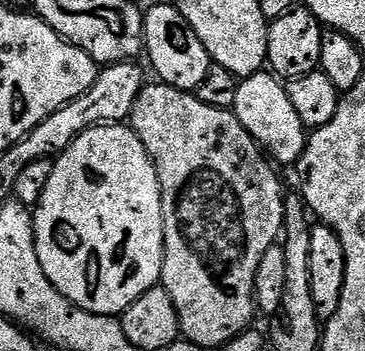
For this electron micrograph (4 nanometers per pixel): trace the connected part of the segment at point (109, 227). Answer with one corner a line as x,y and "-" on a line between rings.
122,123
95,125
84,131
54,161
52,179
34,214
34,242
44,275
72,304
96,315
118,317
144,291
162,279
162,188
154,161
133,129

